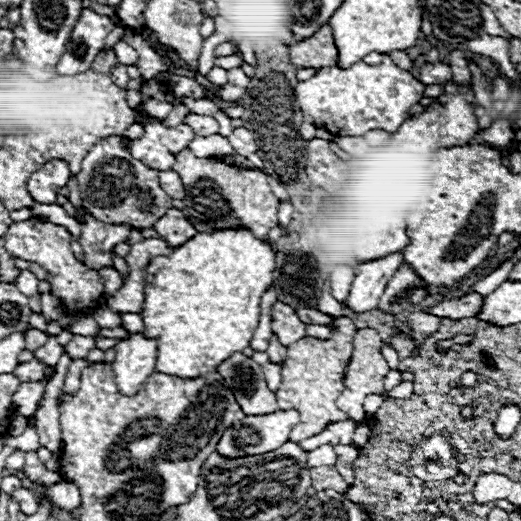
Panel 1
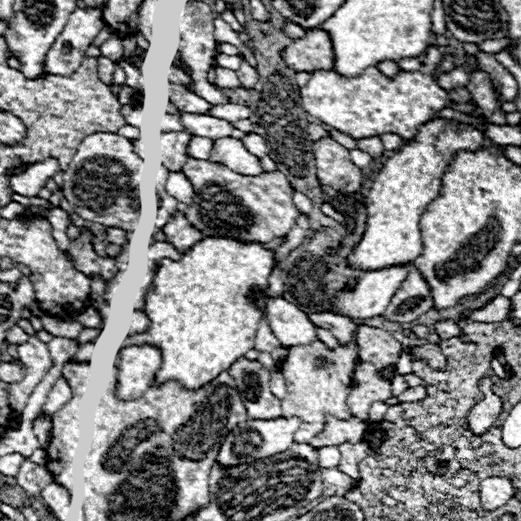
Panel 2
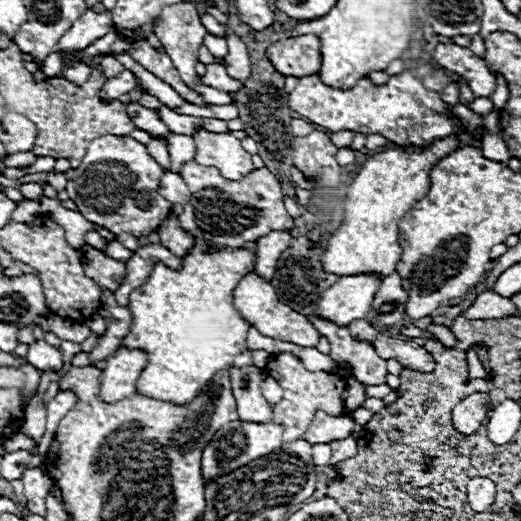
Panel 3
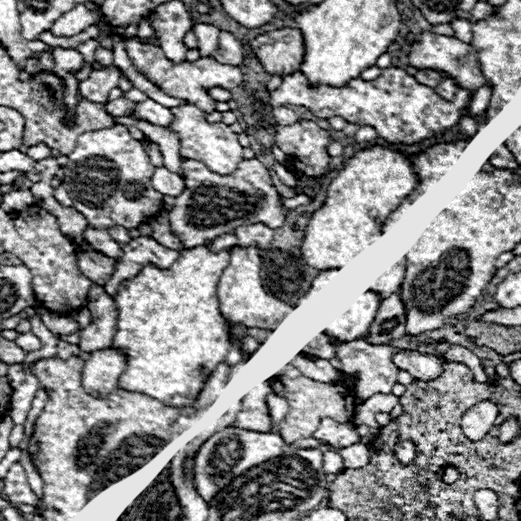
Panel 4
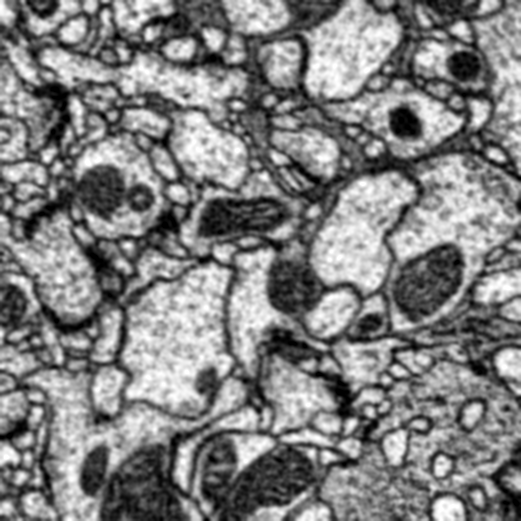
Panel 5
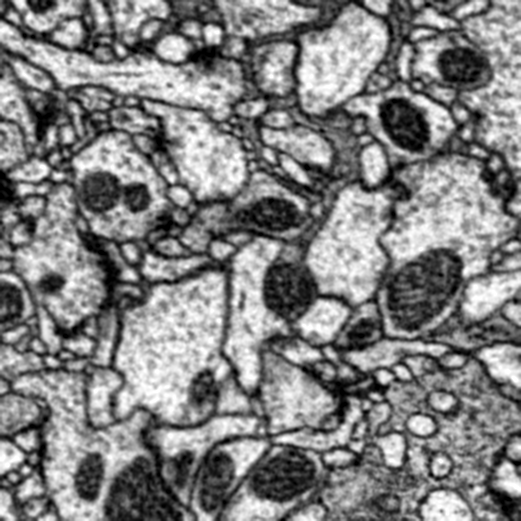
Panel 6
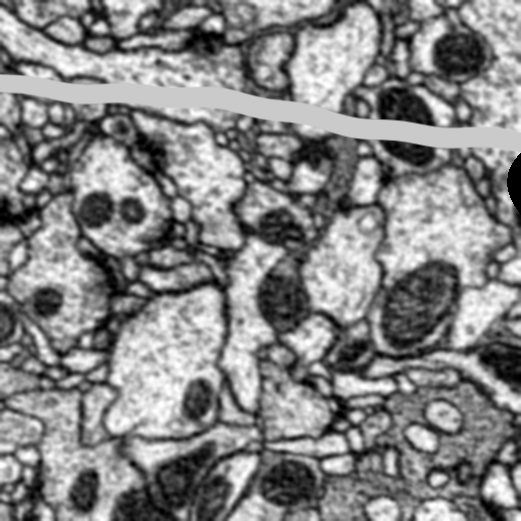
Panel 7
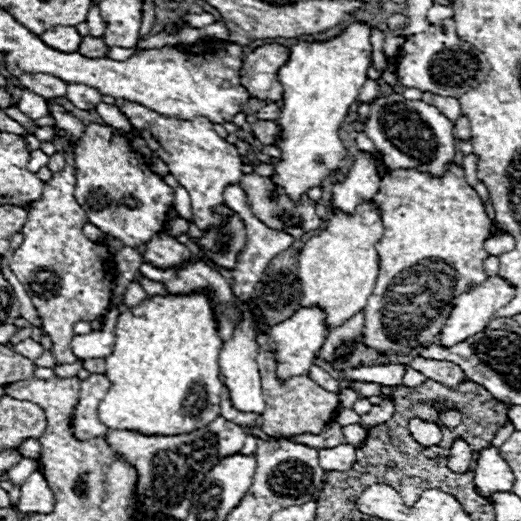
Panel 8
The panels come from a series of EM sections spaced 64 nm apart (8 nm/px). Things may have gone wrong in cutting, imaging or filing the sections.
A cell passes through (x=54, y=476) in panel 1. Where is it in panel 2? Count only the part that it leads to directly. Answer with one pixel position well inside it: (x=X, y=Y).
(x=33, y=477)

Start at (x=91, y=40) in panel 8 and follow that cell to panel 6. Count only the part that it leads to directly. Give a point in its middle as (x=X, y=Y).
(x=103, y=53)

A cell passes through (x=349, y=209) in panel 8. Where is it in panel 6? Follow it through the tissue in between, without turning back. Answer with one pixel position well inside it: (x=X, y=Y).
(x=374, y=171)

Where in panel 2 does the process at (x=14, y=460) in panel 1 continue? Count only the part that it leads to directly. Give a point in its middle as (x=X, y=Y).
(x=9, y=465)

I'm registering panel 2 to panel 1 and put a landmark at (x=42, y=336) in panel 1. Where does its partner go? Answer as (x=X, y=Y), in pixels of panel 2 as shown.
(x=30, y=334)

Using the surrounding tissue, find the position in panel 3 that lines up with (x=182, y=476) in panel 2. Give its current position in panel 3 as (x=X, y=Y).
(x=175, y=475)

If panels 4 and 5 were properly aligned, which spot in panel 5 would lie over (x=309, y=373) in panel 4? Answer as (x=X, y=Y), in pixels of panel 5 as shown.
(x=299, y=364)

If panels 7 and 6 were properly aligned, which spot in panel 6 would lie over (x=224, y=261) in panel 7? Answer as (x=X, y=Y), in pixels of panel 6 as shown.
(x=225, y=254)

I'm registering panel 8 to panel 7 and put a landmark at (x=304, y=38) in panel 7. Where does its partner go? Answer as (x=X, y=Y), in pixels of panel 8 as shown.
(x=303, y=47)

